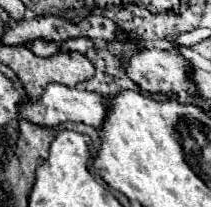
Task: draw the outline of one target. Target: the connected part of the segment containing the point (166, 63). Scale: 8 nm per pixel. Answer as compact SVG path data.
M143 47L143 51L125 57L121 65L125 75L149 93L179 93L193 87L187 79L189 61L177 51Z

